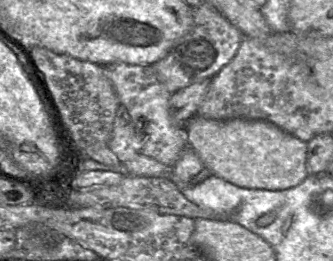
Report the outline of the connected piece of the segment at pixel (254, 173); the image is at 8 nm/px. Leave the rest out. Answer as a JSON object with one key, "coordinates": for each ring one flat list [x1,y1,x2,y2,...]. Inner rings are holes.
{"coordinates":[[194,115,186,124,189,147,214,176,238,187,286,190,308,176,307,142,263,120,212,120]]}

